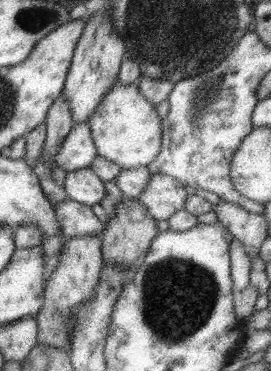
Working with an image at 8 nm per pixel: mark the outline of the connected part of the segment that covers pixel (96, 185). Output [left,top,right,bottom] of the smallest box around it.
[62,166,105,207]

